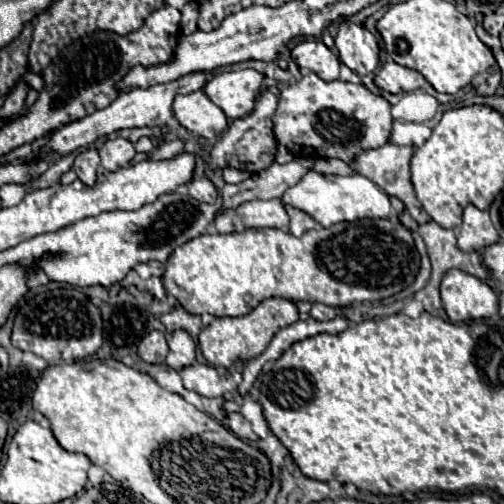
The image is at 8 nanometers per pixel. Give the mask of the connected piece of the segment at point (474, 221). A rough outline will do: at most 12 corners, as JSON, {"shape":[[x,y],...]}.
{"shape":[[468,204],[458,228],[464,252],[498,242],[488,212]]}

